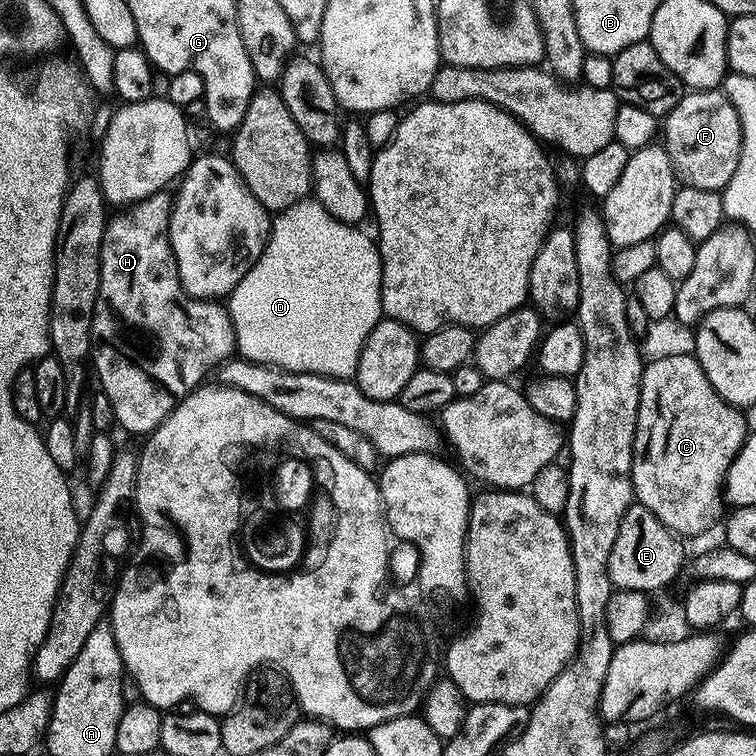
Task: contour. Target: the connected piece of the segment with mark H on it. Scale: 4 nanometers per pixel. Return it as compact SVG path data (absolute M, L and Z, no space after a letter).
M161 190L147 196L145 200L137 200L121 216L116 216L107 221L104 230L104 241L100 247L100 289L96 299L96 309L92 315L92 347L90 349L90 364L95 368L140 368L148 381L156 383L157 389L169 392L175 398L183 398L193 391L201 383L200 380L208 371L219 369L225 360L229 359L236 352L236 335L232 319L228 313L227 307L223 303L213 302L211 300L198 300L195 296L190 296L188 291L182 286L176 259L172 253L172 243L168 240L168 224L172 221L172 206L174 203L171 195L167 196L167 191Z

